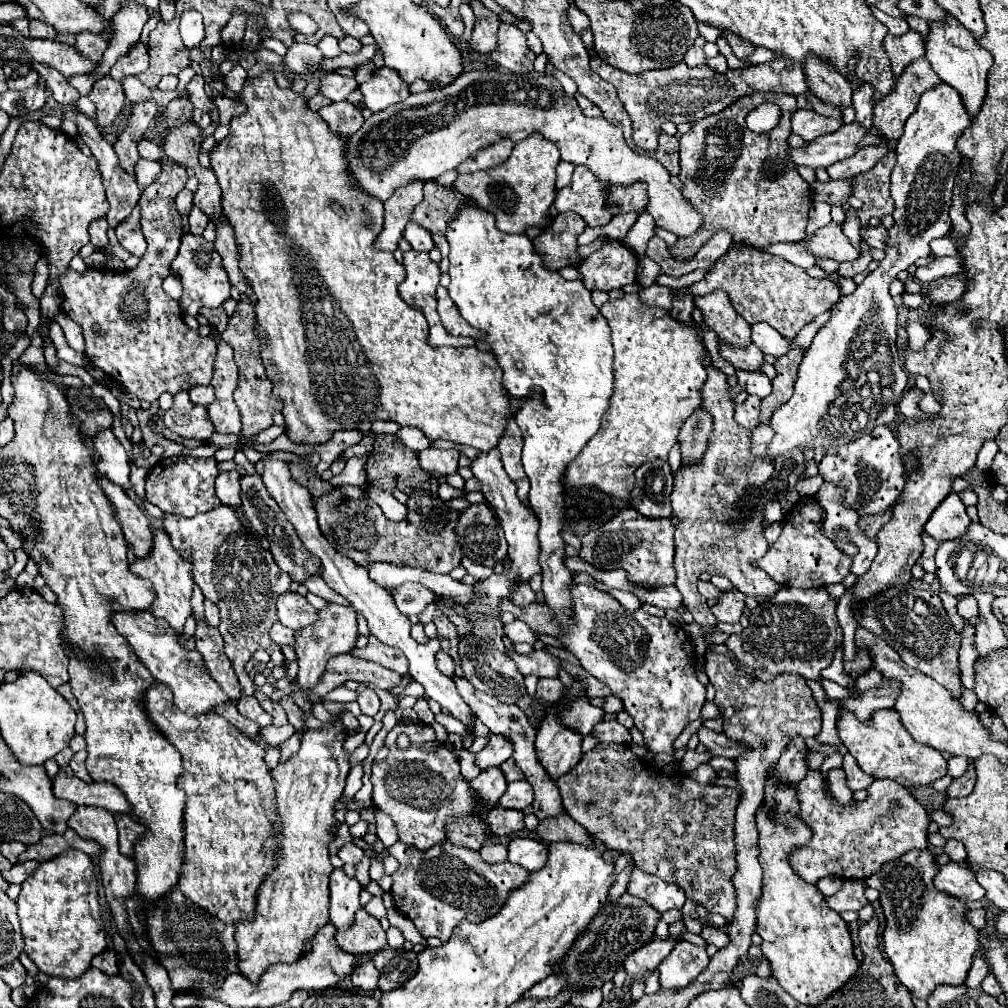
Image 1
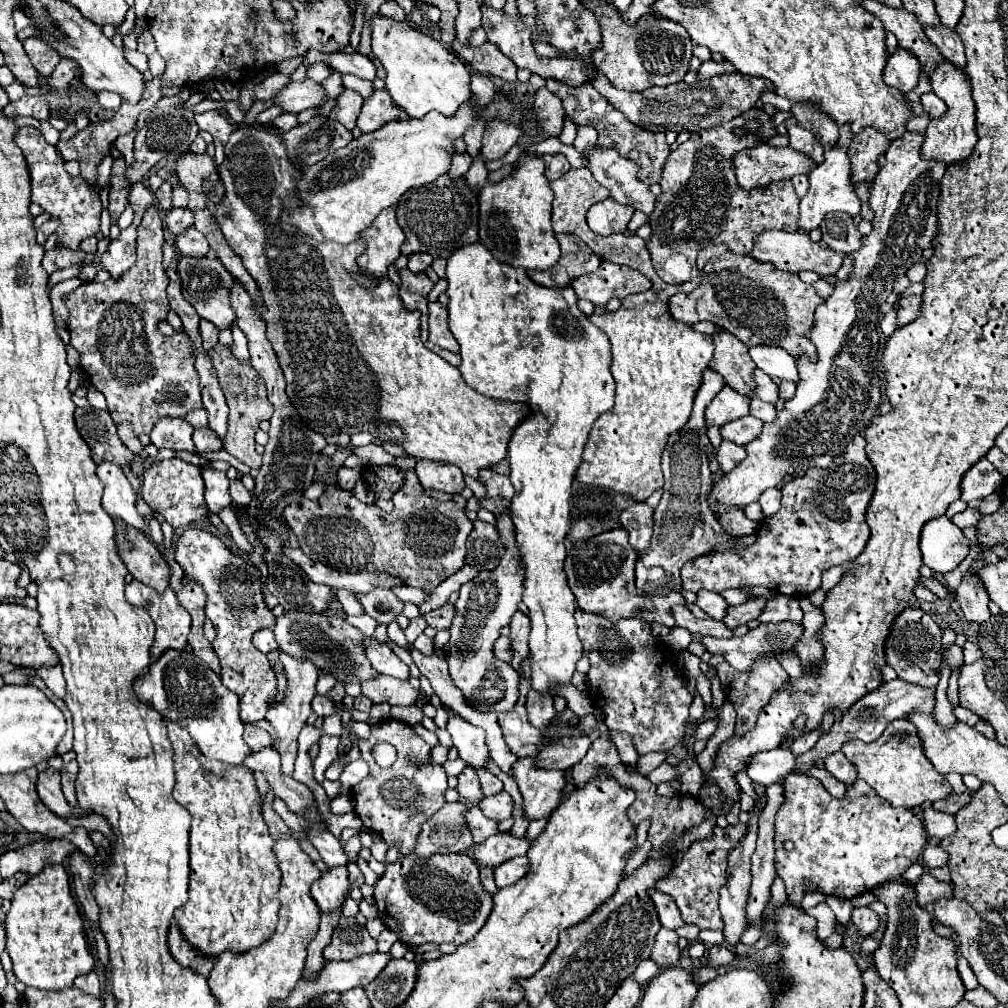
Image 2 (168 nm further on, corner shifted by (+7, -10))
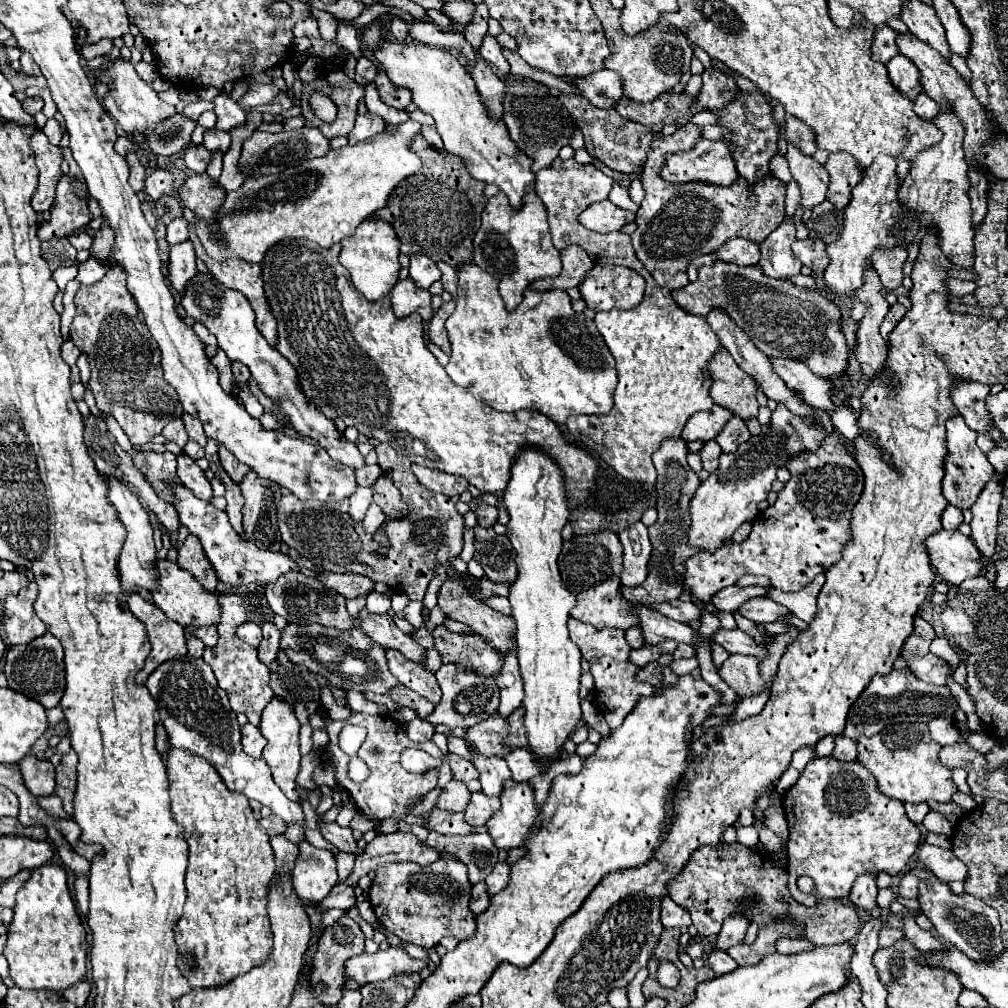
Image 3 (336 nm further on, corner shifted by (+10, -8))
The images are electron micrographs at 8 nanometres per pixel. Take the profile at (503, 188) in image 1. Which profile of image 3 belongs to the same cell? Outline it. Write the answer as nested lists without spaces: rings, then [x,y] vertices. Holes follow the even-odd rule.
[[[526,188],[518,210],[510,206],[502,192],[488,198],[482,212],[482,226],[474,236],[474,262],[488,274],[500,278],[498,292],[506,310],[514,310],[520,304],[522,292],[532,280],[560,274],[560,252],[554,248],[550,238],[546,206],[532,188]]]

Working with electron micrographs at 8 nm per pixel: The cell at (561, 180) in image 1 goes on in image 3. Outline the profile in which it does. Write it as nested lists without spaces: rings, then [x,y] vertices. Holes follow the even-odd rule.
[[[498,74],[506,82],[506,128],[518,146],[520,152],[530,156],[532,160],[532,172],[538,172],[542,168],[548,168],[556,158],[562,146],[570,142],[574,122],[564,106],[558,104],[558,100],[548,94],[548,88],[542,82],[536,82],[532,78],[520,78],[512,74]]]

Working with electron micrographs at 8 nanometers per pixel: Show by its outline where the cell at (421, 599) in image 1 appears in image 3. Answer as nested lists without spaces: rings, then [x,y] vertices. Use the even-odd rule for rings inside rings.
[[[318,572],[318,580],[328,588],[340,592],[344,598],[362,598],[374,590],[374,582],[360,574],[334,574],[334,572]]]

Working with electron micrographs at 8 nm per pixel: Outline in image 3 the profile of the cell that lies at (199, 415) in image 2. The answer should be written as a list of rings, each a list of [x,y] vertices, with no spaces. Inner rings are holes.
[[[184,414],[182,420],[184,420],[186,432],[190,434],[190,438],[196,440],[200,446],[206,446],[206,434],[202,432],[202,422],[194,420],[194,416],[190,416],[190,414]]]

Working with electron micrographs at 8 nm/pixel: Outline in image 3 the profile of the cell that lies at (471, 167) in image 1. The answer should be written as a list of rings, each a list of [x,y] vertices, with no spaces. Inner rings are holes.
[[[478,56],[478,64],[470,74],[476,82],[476,88],[482,96],[482,104],[486,106],[492,120],[500,120],[504,116],[504,96],[506,96],[506,84],[490,70],[490,66]]]

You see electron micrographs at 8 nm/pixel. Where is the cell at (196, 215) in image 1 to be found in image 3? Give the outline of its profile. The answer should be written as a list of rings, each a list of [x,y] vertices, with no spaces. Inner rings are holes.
[[[190,240],[170,248],[170,282],[182,294],[186,282],[196,274],[196,252]]]

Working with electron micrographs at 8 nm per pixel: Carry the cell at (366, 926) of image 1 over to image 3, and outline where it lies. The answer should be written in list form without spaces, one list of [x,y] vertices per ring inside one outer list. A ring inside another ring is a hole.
[[[344,914],[340,920],[336,920],[334,924],[326,926],[320,940],[318,940],[318,950],[314,954],[314,972],[312,972],[312,984],[314,984],[314,992],[318,996],[318,1000],[322,1000],[322,1004],[326,1006],[334,1006],[338,1004],[338,1000],[342,998],[344,990],[342,990],[342,982],[344,982],[344,962],[350,956],[358,956],[364,952],[364,934],[360,930],[360,926],[348,916]]]

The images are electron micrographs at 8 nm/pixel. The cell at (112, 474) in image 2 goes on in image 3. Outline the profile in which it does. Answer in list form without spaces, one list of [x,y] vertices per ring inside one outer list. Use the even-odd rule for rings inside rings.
[[[106,476],[104,480],[108,484],[108,494],[106,496],[108,496],[110,504],[116,508],[118,520],[122,522],[122,526],[128,532],[124,548],[122,548],[122,554],[120,554],[120,560],[118,560],[118,572],[120,572],[120,580],[122,580],[122,590],[126,594],[134,592],[134,586],[152,590],[156,586],[158,572],[154,568],[156,546],[154,546],[154,540],[152,540],[152,526],[150,526],[148,510],[142,506],[142,502],[138,500],[138,496],[132,492],[132,488],[128,484],[122,484],[122,482],[114,480],[114,476]]]

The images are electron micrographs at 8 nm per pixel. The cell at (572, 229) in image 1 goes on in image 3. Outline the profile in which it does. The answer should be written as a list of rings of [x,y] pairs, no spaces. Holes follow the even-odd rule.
[[[572,244],[570,248],[564,248],[560,252],[562,256],[562,272],[554,278],[538,278],[530,284],[532,290],[554,290],[554,288],[560,288],[560,290],[568,290],[568,288],[574,288],[582,282],[584,274],[594,266],[594,262],[590,260],[590,256],[578,248],[576,244]]]

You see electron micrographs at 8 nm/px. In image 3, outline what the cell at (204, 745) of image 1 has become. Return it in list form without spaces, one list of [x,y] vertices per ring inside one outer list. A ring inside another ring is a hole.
[[[172,748],[166,752],[164,764],[168,768],[168,792],[174,820],[186,826],[188,842],[188,900],[184,904],[184,914],[174,928],[178,944],[178,968],[192,988],[220,986],[238,974],[246,974],[252,966],[262,964],[272,952],[272,928],[266,904],[268,882],[276,872],[274,852],[266,830],[254,818],[248,798],[228,790],[224,780],[218,776],[218,770],[206,758],[194,756],[184,748]]]

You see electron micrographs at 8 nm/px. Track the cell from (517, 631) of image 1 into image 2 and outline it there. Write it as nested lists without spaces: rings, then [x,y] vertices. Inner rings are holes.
[[[499,636],[497,638],[497,642],[493,646],[493,654],[495,654],[495,658],[499,658],[503,662],[509,662],[511,650],[509,650],[509,638],[507,636]]]

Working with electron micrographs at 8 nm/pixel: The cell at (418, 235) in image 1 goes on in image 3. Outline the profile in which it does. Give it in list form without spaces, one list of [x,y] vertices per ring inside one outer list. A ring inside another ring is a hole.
[[[418,252],[410,256],[410,278],[416,282],[418,288],[428,288],[432,282],[440,280],[440,270],[436,268],[436,262]]]

